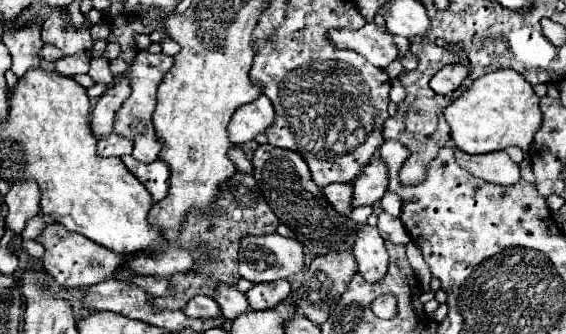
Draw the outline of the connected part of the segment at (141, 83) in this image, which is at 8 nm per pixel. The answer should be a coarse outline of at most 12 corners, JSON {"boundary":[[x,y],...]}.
{"boundary":[[141,51],[113,83],[131,81],[115,133],[135,143],[141,163],[157,159],[151,115],[173,57]]}

